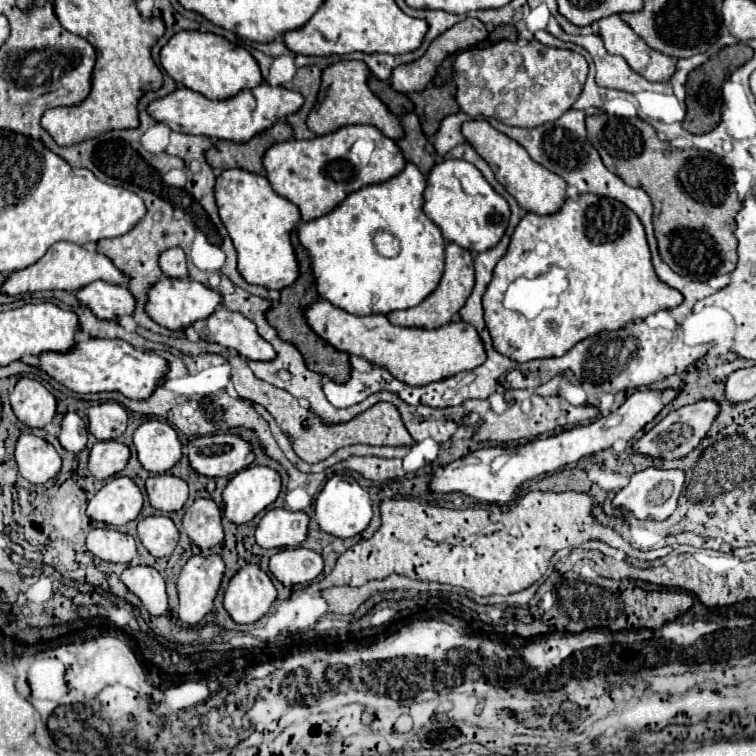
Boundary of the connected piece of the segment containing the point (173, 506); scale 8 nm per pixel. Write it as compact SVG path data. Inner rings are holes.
M163 473L163 475L151 475L145 483L147 497L151 507L157 511L179 511L189 495L189 487L183 479Z

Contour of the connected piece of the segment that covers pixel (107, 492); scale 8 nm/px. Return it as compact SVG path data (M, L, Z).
M131 477L109 479L89 501L87 515L113 527L127 525L137 519L143 507L143 493Z

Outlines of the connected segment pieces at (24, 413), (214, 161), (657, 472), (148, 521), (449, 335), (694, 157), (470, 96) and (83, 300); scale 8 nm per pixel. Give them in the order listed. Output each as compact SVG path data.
M21 377L17 381L11 393L11 407L19 421L39 429L47 427L57 413L55 397L45 389L43 383L29 377Z
M277 121L273 123L269 129L265 129L263 133L255 135L253 139L245 141L245 143L233 143L233 141L215 141L207 151L205 151L205 159L207 163L217 169L231 169L231 167L241 167L247 169L251 173L259 173L263 175L265 169L261 165L261 157L263 153L279 141L287 141L291 139L291 127L285 121Z
M647 467L647 469L639 471L639 473L635 473L631 477L631 483L615 495L613 505L629 509L637 519L663 521L663 519L667 519L675 511L677 499L679 499L683 489L685 489L685 471L681 471L681 469Z
M151 515L145 517L137 523L137 535L143 543L143 547L153 555L153 557L167 557L173 553L179 531L175 523L165 517L165 515Z
M325 299L315 301L303 309L307 325L335 349L349 355L365 357L369 363L385 367L393 377L407 385L425 385L441 381L443 377L455 375L459 371L469 371L485 361L483 343L473 325L465 321L451 321L437 329L417 329L417 327L397 327L387 321L385 315L371 313L365 317L351 315Z
M607 113L589 115L587 123L587 139L599 151L605 167L619 175L627 185L641 187L653 201L653 229L659 245L659 257L679 275L683 277L697 277L705 281L713 275L723 275L735 269L737 265L737 239L733 235L735 229L735 213L739 211L741 203L737 199L733 187L731 169L715 155L705 155L697 149L675 149L667 141L659 141L655 129L639 119L625 119L615 117L615 131L613 131L613 117Z
M497 41L487 47L471 47L465 49L457 55L453 63L453 81L457 85L455 99L461 107L471 117L483 115L497 119L505 125L515 125L515 127L535 127L543 125L547 121L559 119L579 97L585 79L587 79L587 61L583 55L569 51L569 49L557 49L557 47L545 47L537 41L531 41L523 47L511 41Z
M93 281L75 291L81 305L89 307L99 319L117 321L123 315L131 315L135 299L125 285L111 285L107 281Z

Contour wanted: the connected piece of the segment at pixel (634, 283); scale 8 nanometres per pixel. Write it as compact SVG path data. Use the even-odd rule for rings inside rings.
M583 193L577 199L565 199L561 209L551 215L537 215L537 213L525 213L515 227L507 253L497 261L493 269L493 279L487 285L487 291L483 295L483 311L485 311L485 323L493 339L493 347L517 361L531 361L531 359L543 359L543 357L561 357L565 355L575 343L579 343L585 337L591 337L601 331L615 331L621 329L627 321L633 319L645 319L647 315L659 311L659 309L671 309L683 301L681 293L661 283L653 271L649 245L645 239L645 231L641 221L635 217L631 209L627 209L623 203L599 197L593 193ZM563 265L569 273L569 289L565 289L559 295L559 307L553 311L545 311L537 315L533 321L525 319L521 313L515 313L511 309L503 307L503 289L507 289L509 283L513 283L519 277L535 279L549 270L549 266Z

